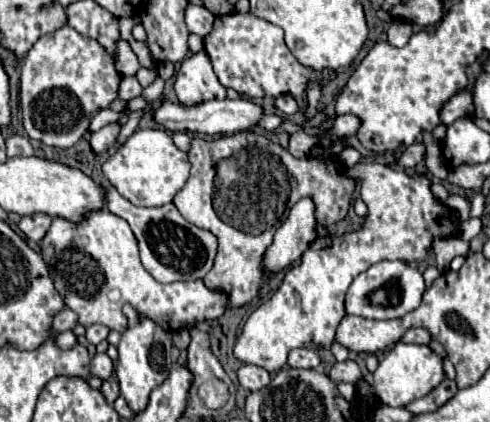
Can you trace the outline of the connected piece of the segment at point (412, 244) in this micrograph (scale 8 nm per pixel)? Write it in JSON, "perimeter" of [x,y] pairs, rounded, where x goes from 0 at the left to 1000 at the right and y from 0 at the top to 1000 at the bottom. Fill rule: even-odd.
{"perimeter":[[[731,389],[735,398],[735,469],[751,488],[747,521],[735,545],[710,550],[698,559],[649,559],[633,588],[616,602],[616,616],[608,630],[596,630],[576,678],[563,687],[563,697],[535,725],[527,725],[514,749],[502,758],[494,791],[486,796],[486,810],[478,820],[478,844],[498,863],[522,863],[543,872],[547,882],[567,882],[576,867],[584,867],[588,839],[600,825],[669,825],[682,810],[682,787],[694,758],[702,754],[702,706],[710,692],[710,678],[718,664],[751,640],[759,626],[776,616],[820,616],[820,621],[865,621],[873,597],[882,592],[886,569],[922,564],[939,550],[939,517],[931,502],[922,502],[914,488],[906,488],[898,474],[886,469],[878,450],[878,422],[869,412],[861,417],[833,417],[824,403],[804,403],[784,389]]]}

